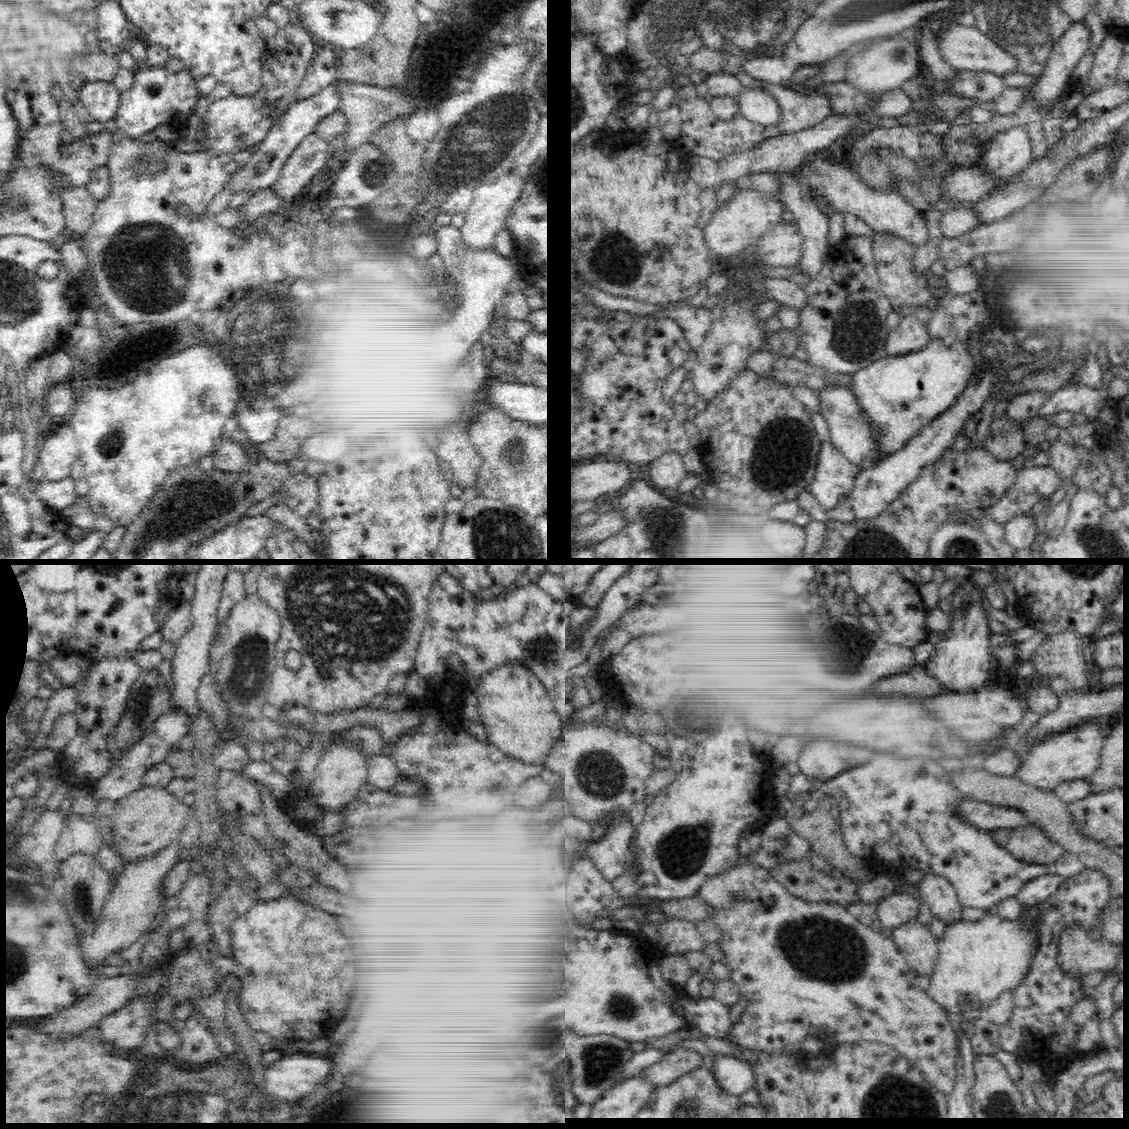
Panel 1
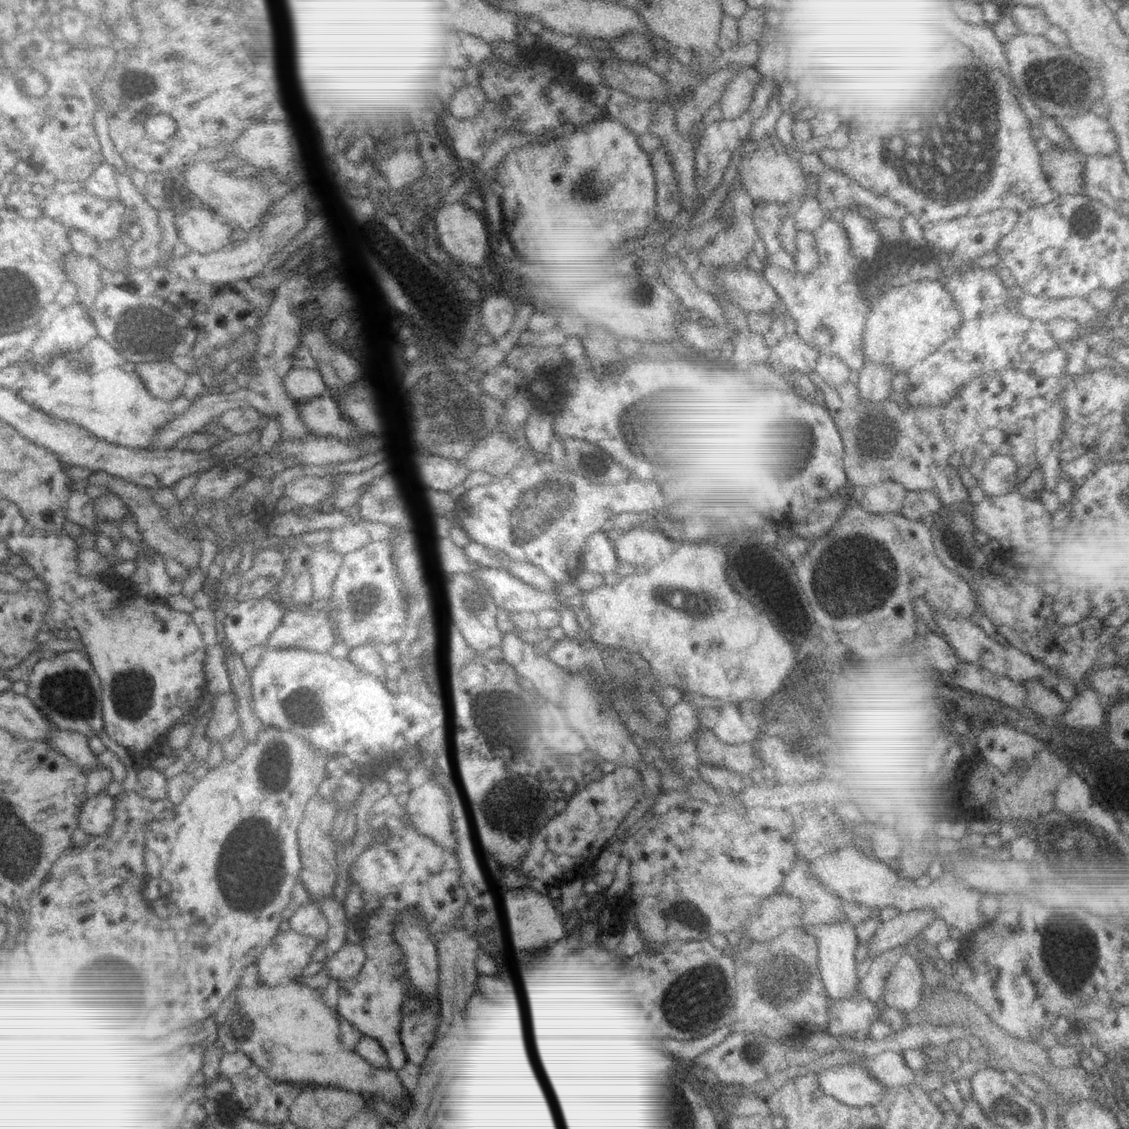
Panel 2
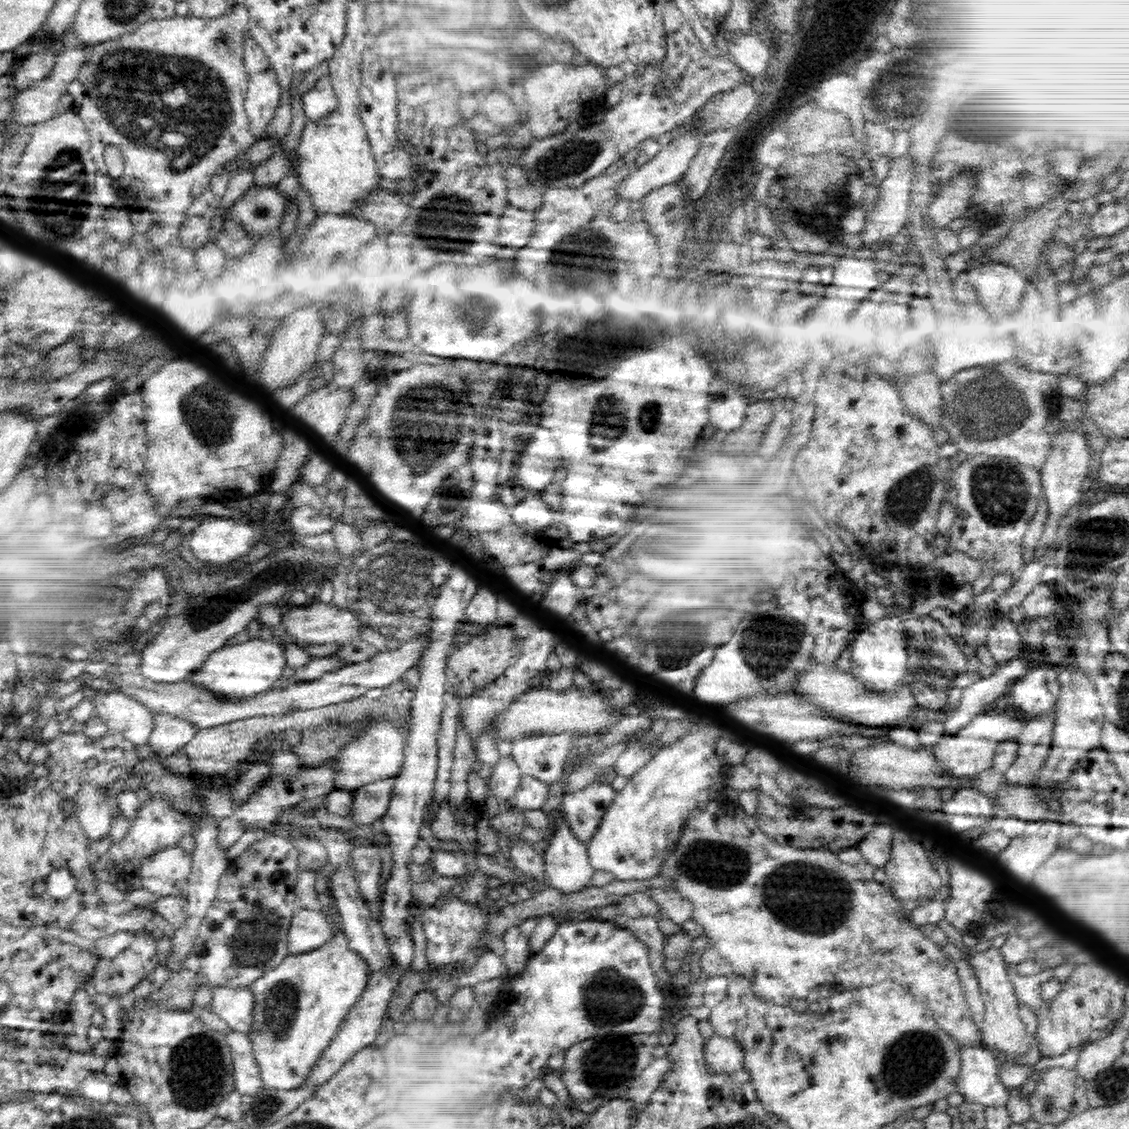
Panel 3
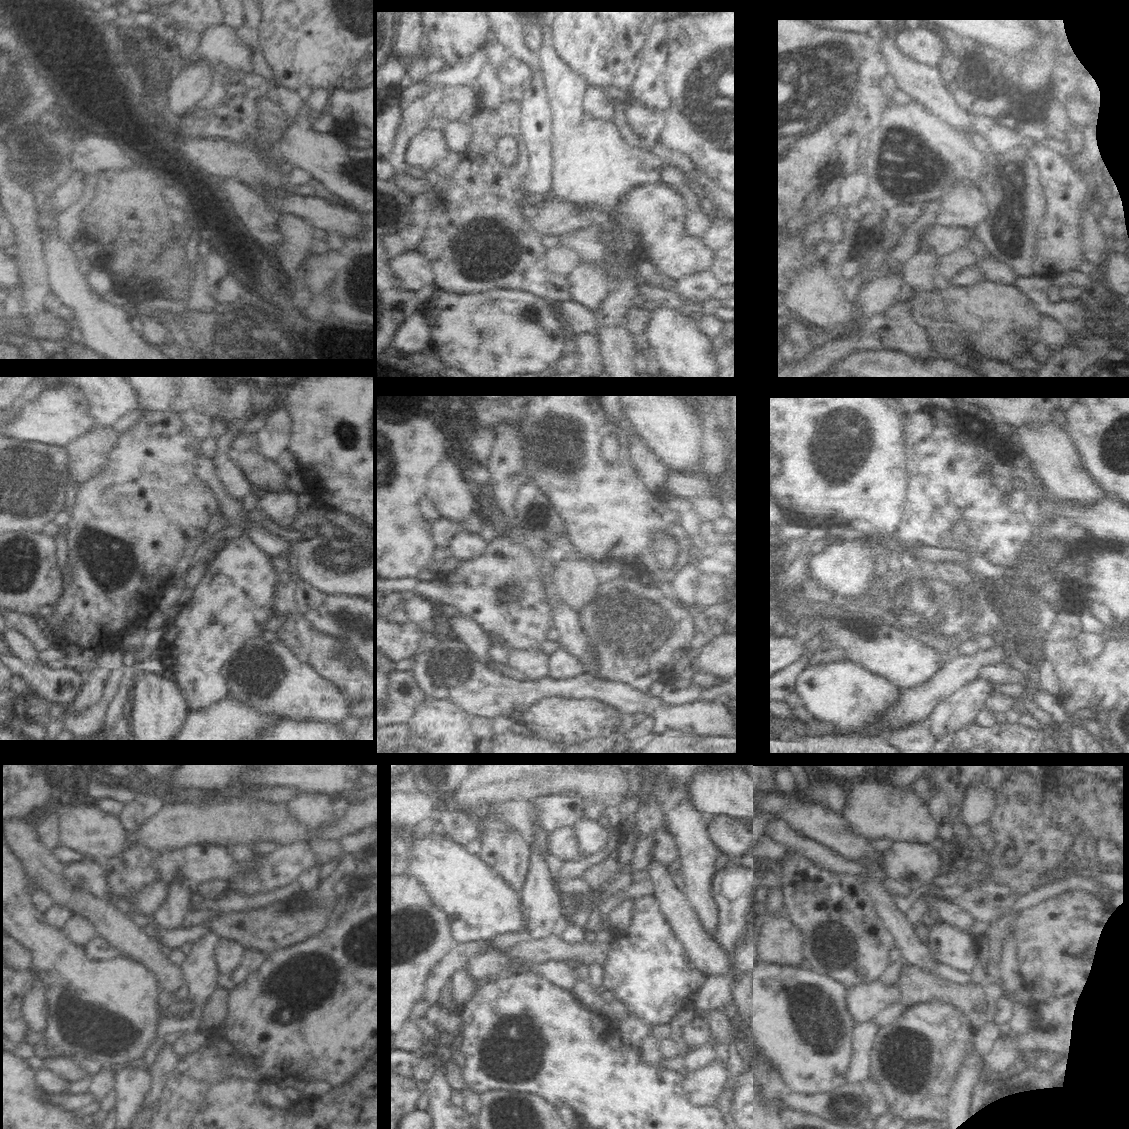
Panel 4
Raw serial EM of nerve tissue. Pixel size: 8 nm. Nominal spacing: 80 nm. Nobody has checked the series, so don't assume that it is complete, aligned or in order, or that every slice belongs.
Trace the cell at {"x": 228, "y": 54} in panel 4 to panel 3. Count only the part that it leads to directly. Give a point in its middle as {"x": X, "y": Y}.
{"x": 711, "y": 0}

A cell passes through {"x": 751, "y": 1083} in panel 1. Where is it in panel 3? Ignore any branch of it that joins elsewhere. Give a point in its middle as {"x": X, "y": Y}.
{"x": 724, "y": 1055}

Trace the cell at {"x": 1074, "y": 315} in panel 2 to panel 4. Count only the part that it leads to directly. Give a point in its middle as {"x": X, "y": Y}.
{"x": 591, "y": 168}

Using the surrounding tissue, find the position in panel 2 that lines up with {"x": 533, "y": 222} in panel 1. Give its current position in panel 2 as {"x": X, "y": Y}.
{"x": 1020, "y": 927}

